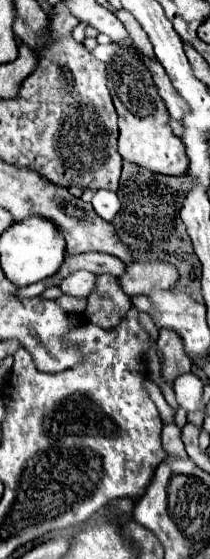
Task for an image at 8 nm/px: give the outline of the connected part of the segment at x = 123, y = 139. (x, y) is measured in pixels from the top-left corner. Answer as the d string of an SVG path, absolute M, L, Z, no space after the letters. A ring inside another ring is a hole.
M125 47L119 49L123 51L123 57L107 65L109 91L119 115L119 155L125 161L137 163L139 167L145 167L153 173L163 173L171 177L185 175L189 163L185 155L185 147L181 139L175 137L169 129L169 113L165 101L157 93L151 73L133 51Z

